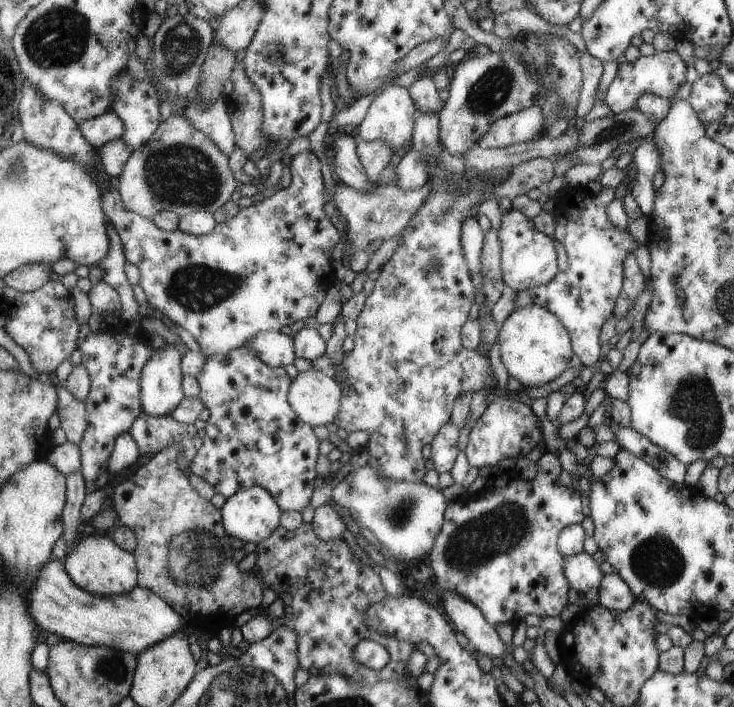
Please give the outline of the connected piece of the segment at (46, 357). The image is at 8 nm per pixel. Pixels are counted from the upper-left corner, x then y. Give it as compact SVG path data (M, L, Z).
M51 278L45 286L33 292L24 293L9 285L6 285L3 291L3 300L10 303L9 310L5 312L7 315L4 330L28 353L33 369L39 374L50 376L63 360L67 360L78 349L81 324L77 320L75 298L71 289L61 280Z

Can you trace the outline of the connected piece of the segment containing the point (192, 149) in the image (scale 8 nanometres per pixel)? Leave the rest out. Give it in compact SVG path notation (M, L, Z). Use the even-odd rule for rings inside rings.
M170 115L159 121L149 140L129 155L118 178L118 193L127 210L135 211L145 218L151 218L159 211L169 211L178 217L198 210L212 213L231 198L237 186L227 166L227 159L228 155L212 139L199 132L199 128L195 130L183 115Z

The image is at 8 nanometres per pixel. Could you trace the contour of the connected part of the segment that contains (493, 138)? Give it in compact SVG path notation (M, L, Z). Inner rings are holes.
M538 103L492 122L488 132L477 144L482 149L496 149L513 143L530 141L544 132L544 122Z

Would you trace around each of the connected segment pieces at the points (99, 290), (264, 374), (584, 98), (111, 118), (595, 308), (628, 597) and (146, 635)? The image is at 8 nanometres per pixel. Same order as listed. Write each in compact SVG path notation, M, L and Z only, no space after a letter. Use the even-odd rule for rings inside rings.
M102 279L91 286L91 290L86 293L91 306L91 314L88 321L88 329L91 333L99 332L99 316L102 312L113 314L113 310L120 308L120 298L117 290Z
M237 347L225 354L209 355L194 377L200 386L198 397L209 411L209 417L202 428L205 431L202 444L187 470L206 480L214 488L214 492L221 494L225 499L239 489L259 485L273 494L282 511L301 512L308 505L311 490L314 489L313 480L315 476L319 476L313 468L317 456L317 438L313 436L309 425L298 419L289 406L287 394L292 378L285 373L283 367L268 367L244 347ZM273 436L279 442L279 450L269 454L261 452L257 440L269 440Z
M586 50L580 54L580 70L583 74L583 84L580 88L579 104L576 106L575 118L583 118L593 106L596 86L603 70L603 63L591 56Z
M115 108L109 109L100 117L79 123L81 132L95 149L100 149L108 142L118 139L123 134L123 125Z
M564 186L561 189L561 200L569 200L565 203L561 212L554 218L554 229L552 232L553 240L560 242L568 256L568 266L563 272L558 272L547 284L533 287L524 291L519 291L514 294L514 308L518 309L524 306L537 305L550 310L563 323L565 330L568 331L572 338L573 354L578 356L582 365L589 366L597 363L599 360L599 330L601 324L611 316L613 312L613 304L615 298L619 294L621 288L621 270L623 270L623 260L629 252L633 252L639 244L635 238L629 236L627 228L620 229L616 227L609 219L606 210L608 202L612 201L614 189L611 187L601 187L599 192L592 193L585 186L568 187Z
M615 571L601 577L597 590L597 604L609 610L624 611L635 599L628 584Z
M59 559L45 563L32 584L28 603L36 624L45 632L82 645L108 646L133 654L187 627L173 607L153 591L136 587L112 597L91 594L73 582Z

